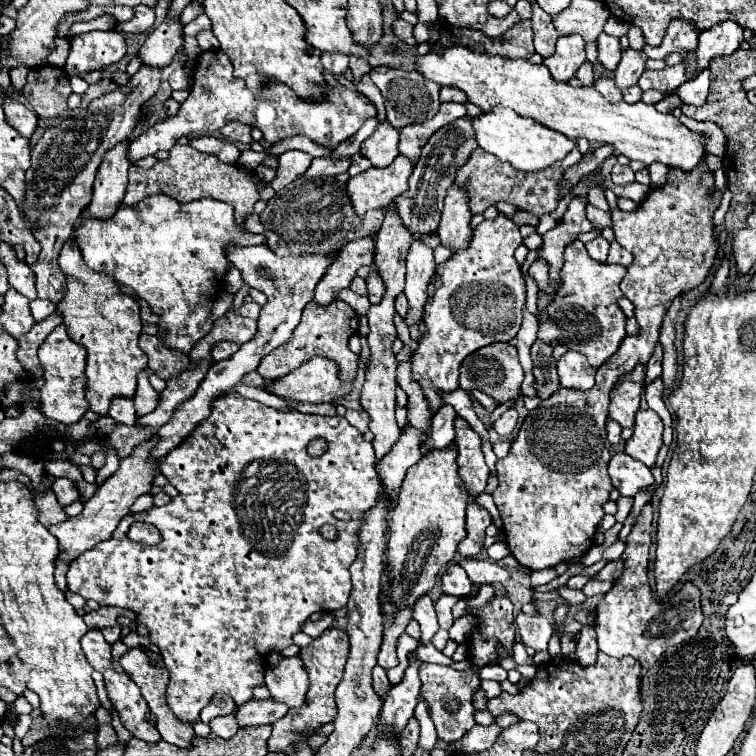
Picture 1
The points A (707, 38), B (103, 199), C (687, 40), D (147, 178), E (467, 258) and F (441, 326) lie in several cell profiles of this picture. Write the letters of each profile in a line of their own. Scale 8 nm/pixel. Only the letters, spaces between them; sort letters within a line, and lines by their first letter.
A
B
C
D
E F

